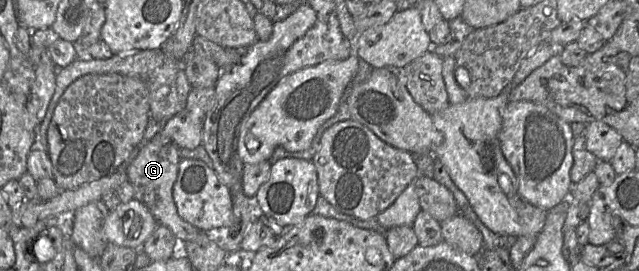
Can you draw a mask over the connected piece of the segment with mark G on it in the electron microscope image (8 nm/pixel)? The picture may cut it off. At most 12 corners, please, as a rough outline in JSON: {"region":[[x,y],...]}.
{"region":[[157,133],[126,172],[134,199],[184,244],[204,231],[179,216],[179,148]]}

